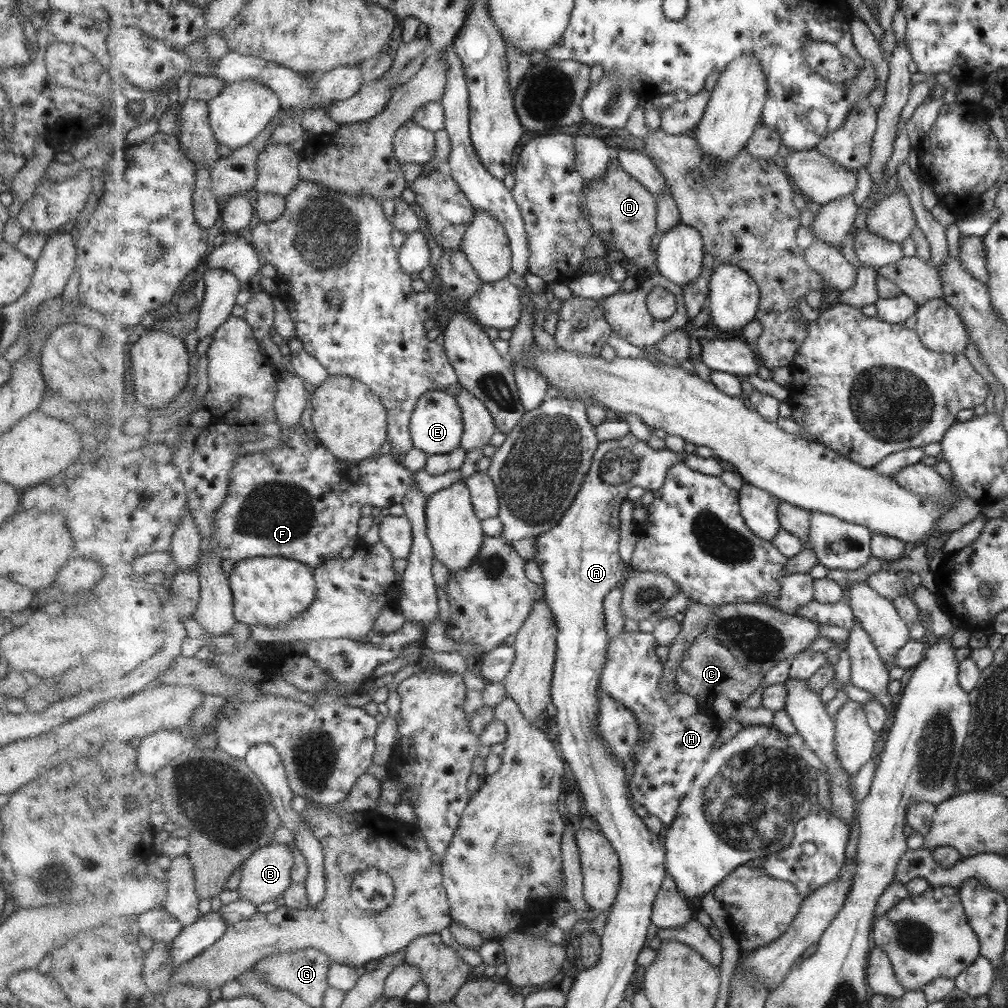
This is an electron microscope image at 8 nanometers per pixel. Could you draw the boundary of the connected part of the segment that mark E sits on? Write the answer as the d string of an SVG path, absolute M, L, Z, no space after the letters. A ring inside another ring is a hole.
M431 390L417 403L410 422L414 447L426 456L449 454L461 448L464 437L464 414L455 395L444 390Z

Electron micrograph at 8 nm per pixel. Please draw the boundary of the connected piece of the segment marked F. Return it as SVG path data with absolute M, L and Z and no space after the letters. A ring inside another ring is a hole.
M281 424L281 441L286 445L284 449L273 449L273 450L262 450L256 451L254 453L249 453L243 455L237 463L237 466L233 469L231 474L231 484L229 485L229 496L225 499L223 506L218 510L217 518L216 518L216 528L215 535L211 537L211 540L217 544L217 554L219 554L219 558L221 562L224 560L231 560L236 565L241 561L245 561L246 559L257 558L257 557L283 557L291 560L295 560L301 563L304 563L309 569L315 570L319 569L321 566L324 566L325 563L335 559L337 556L341 554L341 550L345 548L345 546L349 546L351 544L351 540L358 539L357 532L359 532L359 520L361 520L361 508L363 508L363 504L372 504L374 506L388 506L390 504L402 504L406 494L409 492L409 489L412 489L413 485L419 485L420 489L423 493L425 493L428 497L436 492L439 492L442 488L447 488L456 482L464 480L463 474L461 474L461 470L452 470L448 473L433 476L429 474L424 469L420 469L417 472L409 471L407 468L402 465L402 463L395 457L392 456L392 451L383 455L379 452L374 454L371 458L367 458L361 462L362 466L360 467L360 479L358 483L354 483L351 478L345 473L345 470L337 468L337 460L335 454L332 453L331 450L328 449L327 446L324 445L323 442L316 436L311 437L303 426L292 426L291 428L287 428L286 426Z

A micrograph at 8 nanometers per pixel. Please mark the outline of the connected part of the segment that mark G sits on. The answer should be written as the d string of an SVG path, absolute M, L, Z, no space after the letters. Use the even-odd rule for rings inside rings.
M316 948L301 949L284 953L273 953L271 956L262 958L252 967L257 976L268 980L272 986L281 990L291 990L300 996L309 1006L324 1006L324 996L329 988L328 972L332 959L328 954Z

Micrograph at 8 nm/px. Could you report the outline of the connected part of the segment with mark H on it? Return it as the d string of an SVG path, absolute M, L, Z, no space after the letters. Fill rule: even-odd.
M623 631L619 636L613 637L608 644L608 661L600 681L601 692L609 693L618 701L624 702L640 720L642 730L651 732L650 739L640 741L636 756L635 771L629 782L631 797L633 802L638 802L648 809L650 815L657 816L668 828L676 822L680 810L681 801L685 795L692 789L697 774L706 766L708 758L712 756L715 750L715 740L719 738L719 722L712 713L707 717L701 714L701 705L683 690L676 688L676 692L671 696L664 694L664 688L661 688L661 681L664 680L665 666L661 664L659 656L655 654L658 642L656 636L652 633L638 631L631 633Z

